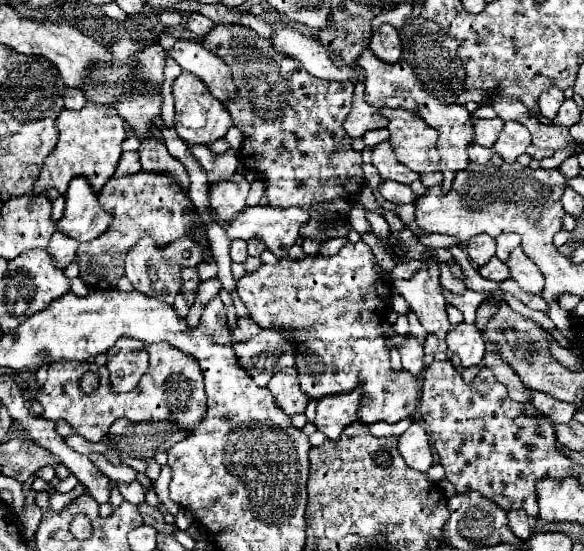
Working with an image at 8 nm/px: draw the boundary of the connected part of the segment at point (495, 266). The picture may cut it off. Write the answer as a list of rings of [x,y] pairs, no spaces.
[[[492,257],[490,263],[486,263],[484,267],[480,267],[478,273],[484,277],[484,279],[490,279],[490,281],[504,281],[510,277],[510,271],[506,271],[506,265],[502,261],[498,261],[498,257]]]

